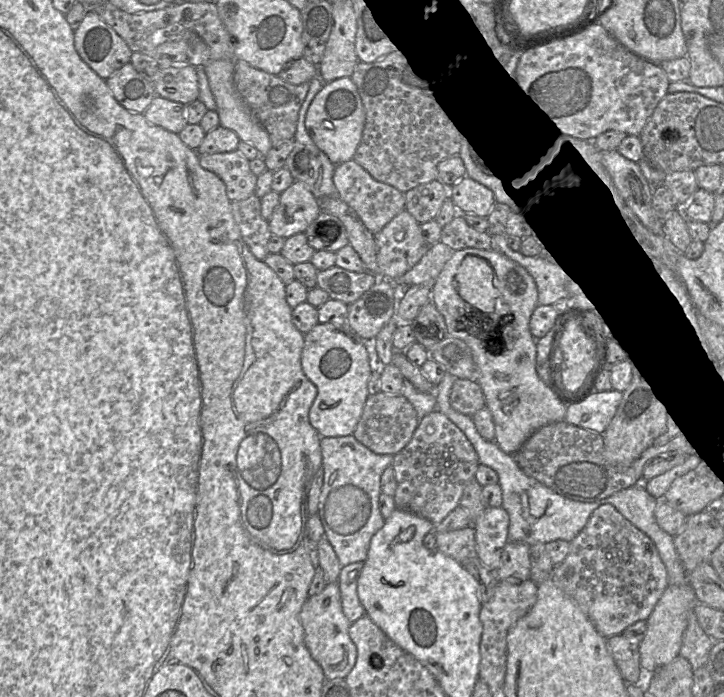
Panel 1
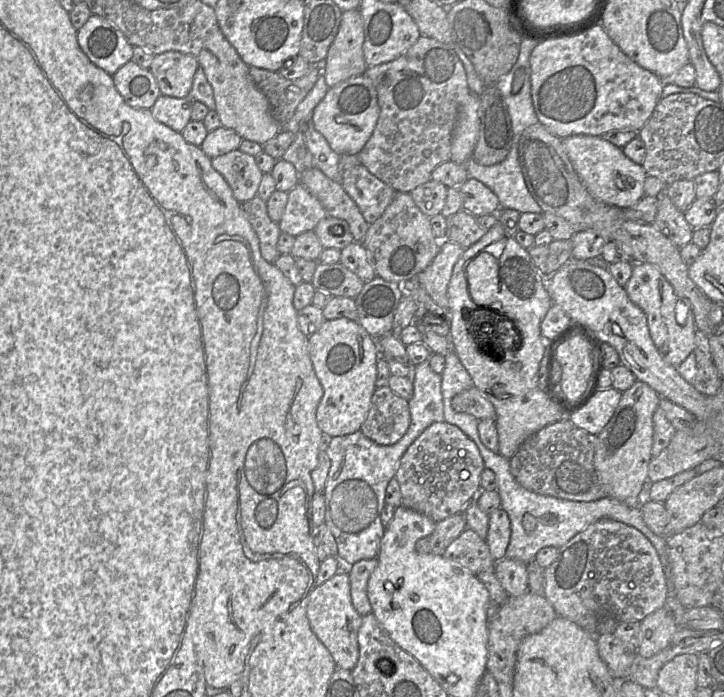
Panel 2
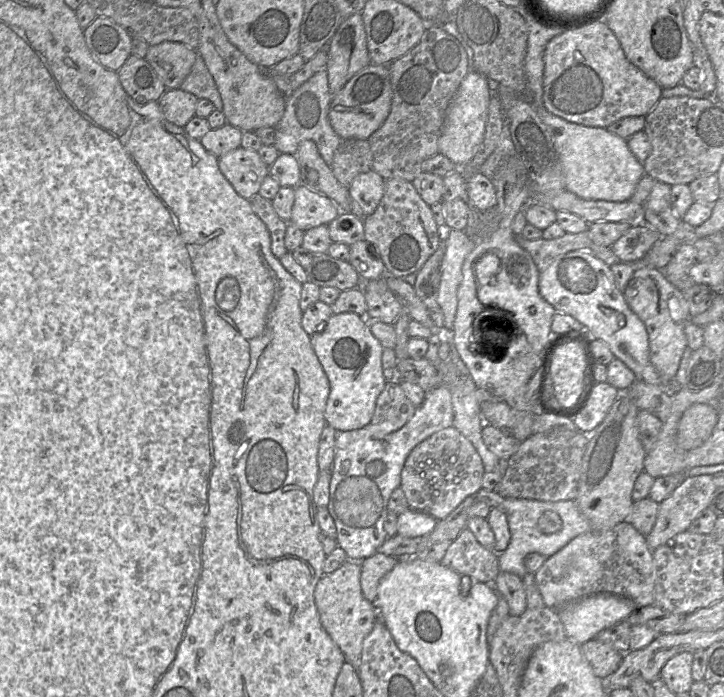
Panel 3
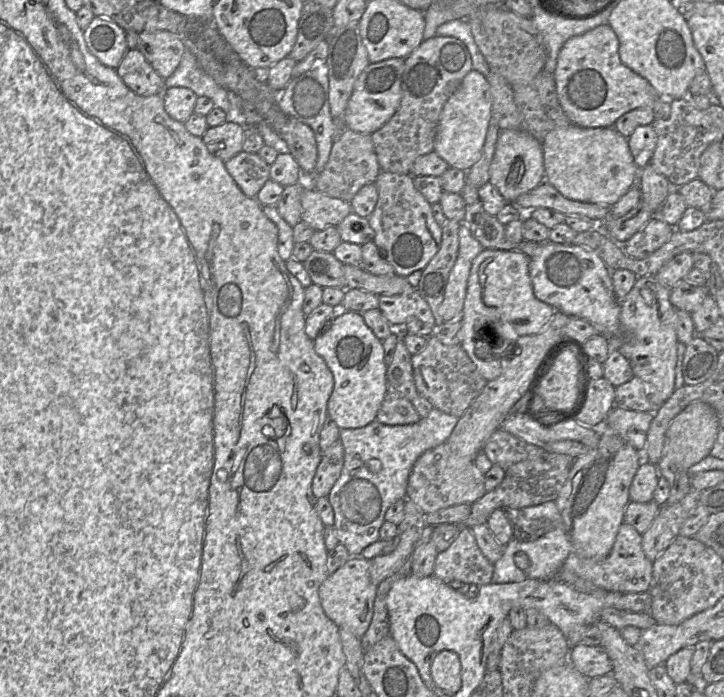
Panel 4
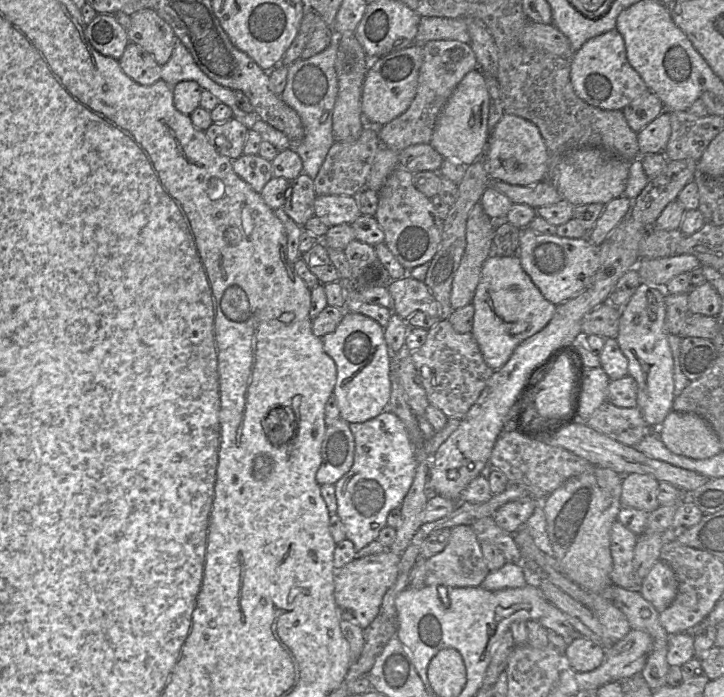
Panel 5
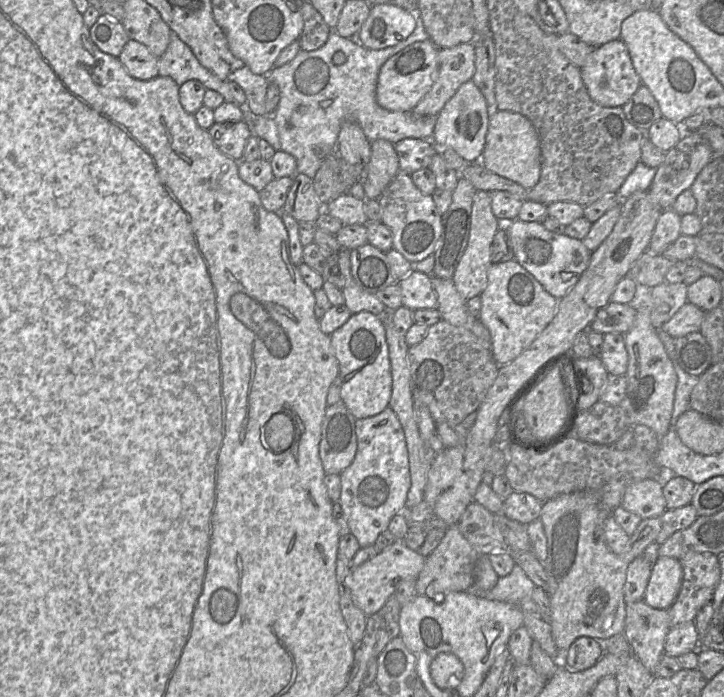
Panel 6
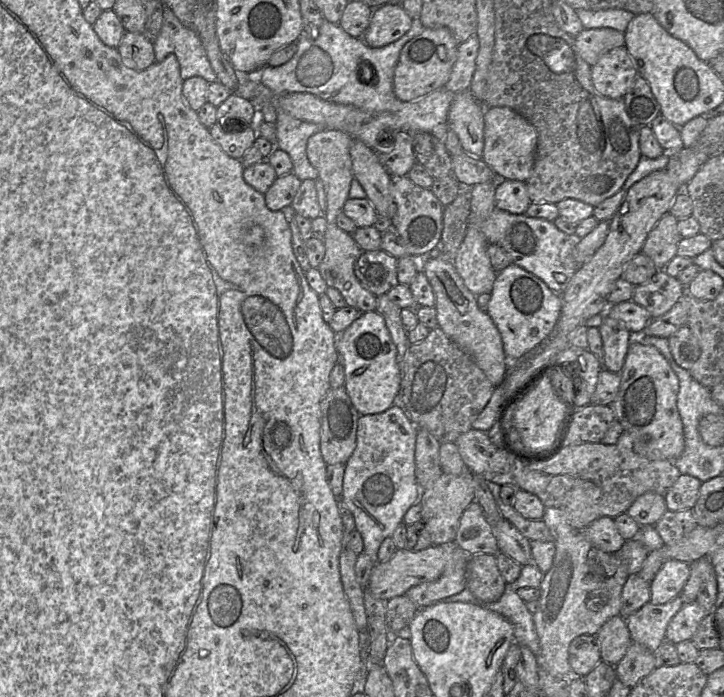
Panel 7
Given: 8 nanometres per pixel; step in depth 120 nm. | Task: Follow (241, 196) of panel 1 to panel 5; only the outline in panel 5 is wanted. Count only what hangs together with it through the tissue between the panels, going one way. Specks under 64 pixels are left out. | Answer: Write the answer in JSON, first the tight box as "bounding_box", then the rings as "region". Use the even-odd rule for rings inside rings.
{"bounding_box":[232,153,273,193],"region":[[[244,153],[234,159],[232,165],[234,171],[259,193],[273,177],[271,161],[259,154]]]}

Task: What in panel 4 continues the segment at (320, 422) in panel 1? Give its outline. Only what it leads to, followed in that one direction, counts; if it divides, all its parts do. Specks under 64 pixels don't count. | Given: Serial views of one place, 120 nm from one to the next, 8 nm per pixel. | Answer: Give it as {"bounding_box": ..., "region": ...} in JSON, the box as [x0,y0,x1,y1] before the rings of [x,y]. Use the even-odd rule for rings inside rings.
{"bounding_box":[314,309,389,429],"region":[[[339,309],[330,328],[314,340],[315,352],[333,374],[334,388],[327,404],[328,418],[340,429],[360,428],[376,419],[389,389],[382,341],[355,311]]]}

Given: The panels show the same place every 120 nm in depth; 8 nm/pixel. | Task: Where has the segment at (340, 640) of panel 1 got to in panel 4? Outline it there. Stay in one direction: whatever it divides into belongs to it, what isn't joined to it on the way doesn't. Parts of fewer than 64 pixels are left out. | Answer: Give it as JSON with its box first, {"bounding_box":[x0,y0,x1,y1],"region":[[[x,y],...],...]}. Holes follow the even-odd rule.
{"bounding_box":[319,556,377,638],"region":[[[362,556],[351,557],[335,573],[329,575],[319,587],[321,605],[326,615],[339,628],[346,628],[358,638],[368,630],[374,614],[377,588],[370,578],[371,560]]]}

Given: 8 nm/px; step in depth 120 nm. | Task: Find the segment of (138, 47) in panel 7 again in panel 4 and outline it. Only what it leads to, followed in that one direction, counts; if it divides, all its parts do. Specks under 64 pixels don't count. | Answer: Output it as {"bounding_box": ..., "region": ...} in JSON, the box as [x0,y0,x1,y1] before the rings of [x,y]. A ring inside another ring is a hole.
{"bounding_box":[116,49,164,96],"region":[[[128,49],[116,71],[122,81],[138,95],[150,96],[164,91],[164,79],[138,49]]]}

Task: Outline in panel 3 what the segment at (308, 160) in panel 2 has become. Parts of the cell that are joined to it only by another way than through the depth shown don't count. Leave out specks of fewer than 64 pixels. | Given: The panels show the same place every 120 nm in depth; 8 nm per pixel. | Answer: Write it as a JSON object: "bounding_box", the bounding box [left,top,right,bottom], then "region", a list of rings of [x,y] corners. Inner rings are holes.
{"bounding_box":[273,69,342,168],"region":[[[325,69],[319,70],[286,98],[284,114],[275,127],[276,142],[273,146],[282,154],[295,155],[301,142],[312,140],[324,162],[331,168],[334,153],[342,140],[334,131],[328,117],[332,96],[327,72]]]}

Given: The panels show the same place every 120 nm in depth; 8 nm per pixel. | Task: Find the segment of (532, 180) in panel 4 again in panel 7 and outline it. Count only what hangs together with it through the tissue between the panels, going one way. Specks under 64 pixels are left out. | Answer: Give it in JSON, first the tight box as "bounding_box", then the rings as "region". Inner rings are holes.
{"bounding_box":[481,107,537,182],"region":[[[508,107],[484,108],[484,148],[481,159],[497,178],[526,182],[535,160],[537,133],[522,115]]]}

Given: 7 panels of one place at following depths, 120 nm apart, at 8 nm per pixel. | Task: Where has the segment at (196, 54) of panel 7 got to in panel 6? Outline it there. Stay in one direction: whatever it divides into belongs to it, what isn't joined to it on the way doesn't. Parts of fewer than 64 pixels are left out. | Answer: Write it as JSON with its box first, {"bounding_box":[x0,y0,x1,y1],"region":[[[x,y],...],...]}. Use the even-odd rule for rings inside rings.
{"bounding_box":[158,32,233,102],"region":[[[171,32],[165,52],[158,59],[158,75],[171,77],[178,85],[197,79],[206,89],[219,92],[226,102],[233,102],[228,82],[221,80],[196,58],[190,47]]]}

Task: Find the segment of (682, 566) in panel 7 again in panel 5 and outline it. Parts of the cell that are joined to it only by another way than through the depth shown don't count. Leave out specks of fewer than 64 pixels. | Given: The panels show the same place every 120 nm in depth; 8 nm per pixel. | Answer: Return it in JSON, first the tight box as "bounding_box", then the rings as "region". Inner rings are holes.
{"bounding_box":[640,560,677,612],"region":[[[658,560],[641,581],[640,593],[659,612],[666,609],[677,595],[677,579],[672,568]]]}

